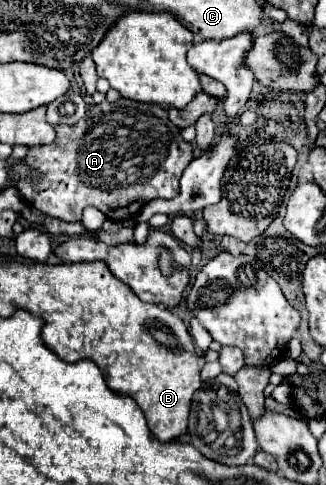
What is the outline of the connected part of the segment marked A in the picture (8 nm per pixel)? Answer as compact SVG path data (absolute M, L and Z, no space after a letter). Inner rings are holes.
M120 99L116 103L100 103L90 107L90 111L74 125L56 125L56 139L50 145L30 147L24 163L30 171L38 171L40 177L34 179L32 173L20 177L16 189L26 205L36 207L44 215L62 219L62 221L80 221L84 207L96 207L106 217L124 221L134 217L144 203L162 197L172 199L180 191L180 175L194 159L194 149L180 135L180 129L174 127L168 119L168 111L162 107L150 107L146 103L134 103Z

